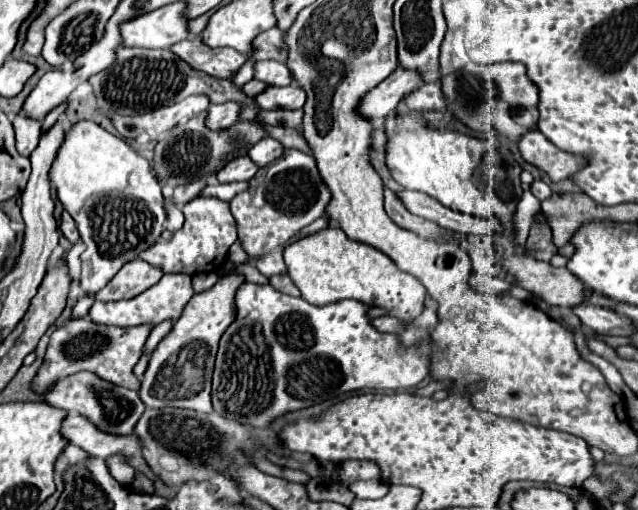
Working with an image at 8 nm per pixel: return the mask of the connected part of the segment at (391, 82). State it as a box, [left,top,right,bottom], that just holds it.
[361,67,421,121]

